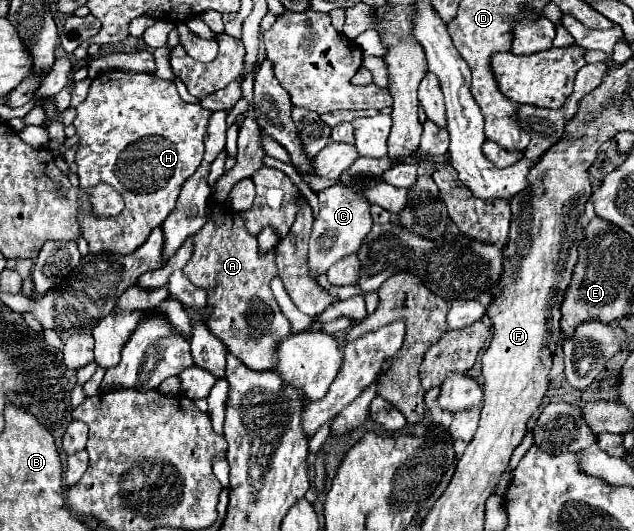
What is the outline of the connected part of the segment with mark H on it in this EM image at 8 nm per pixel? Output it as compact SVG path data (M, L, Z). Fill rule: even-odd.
M110 71L98 75L88 91L88 97L76 107L74 127L78 133L78 179L80 179L80 213L78 223L82 229L82 237L88 241L92 253L112 251L120 255L132 253L136 247L146 241L150 231L170 215L174 209L174 201L180 193L184 181L198 169L204 157L204 135L208 125L210 111L202 109L200 103L186 103L180 99L176 85L172 81L162 81L152 73L126 73L126 71ZM106 183L114 187L124 199L124 211L118 217L98 217L90 205L90 189L94 185Z

